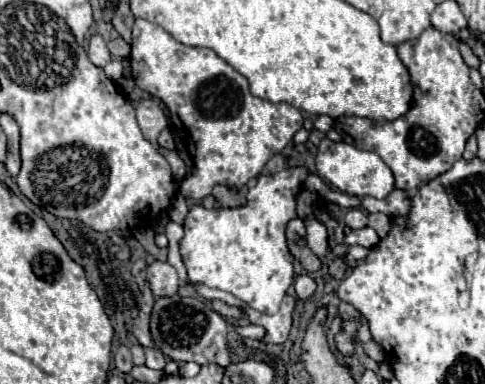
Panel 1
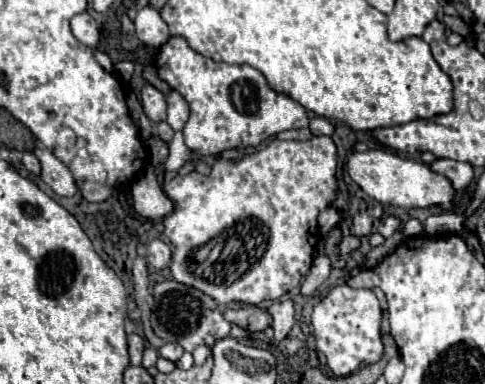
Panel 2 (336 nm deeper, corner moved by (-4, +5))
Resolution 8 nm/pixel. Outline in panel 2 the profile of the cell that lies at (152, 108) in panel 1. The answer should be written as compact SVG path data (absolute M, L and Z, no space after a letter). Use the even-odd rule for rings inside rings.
M144 84L140 96L142 96L144 112L152 122L166 120L166 100L160 90L156 90L152 84Z

